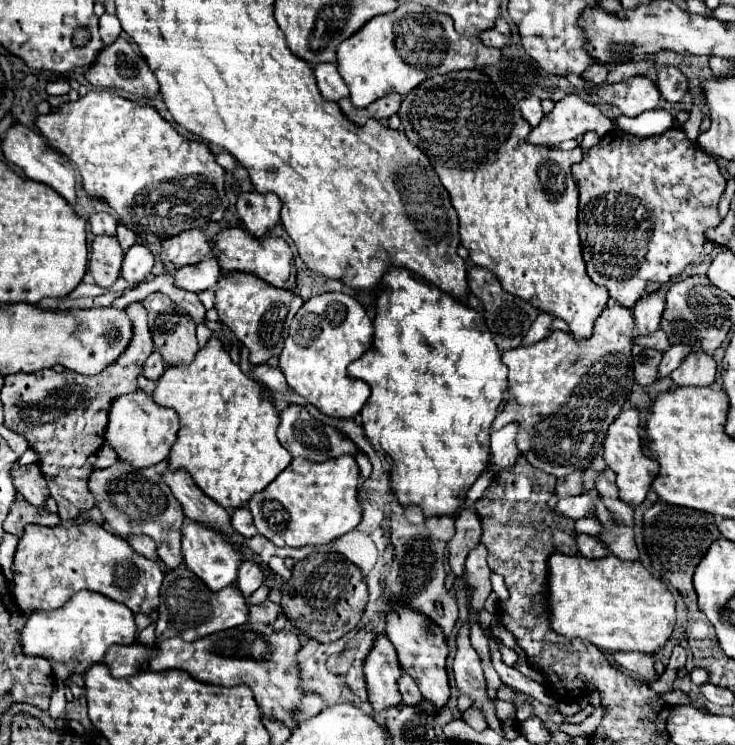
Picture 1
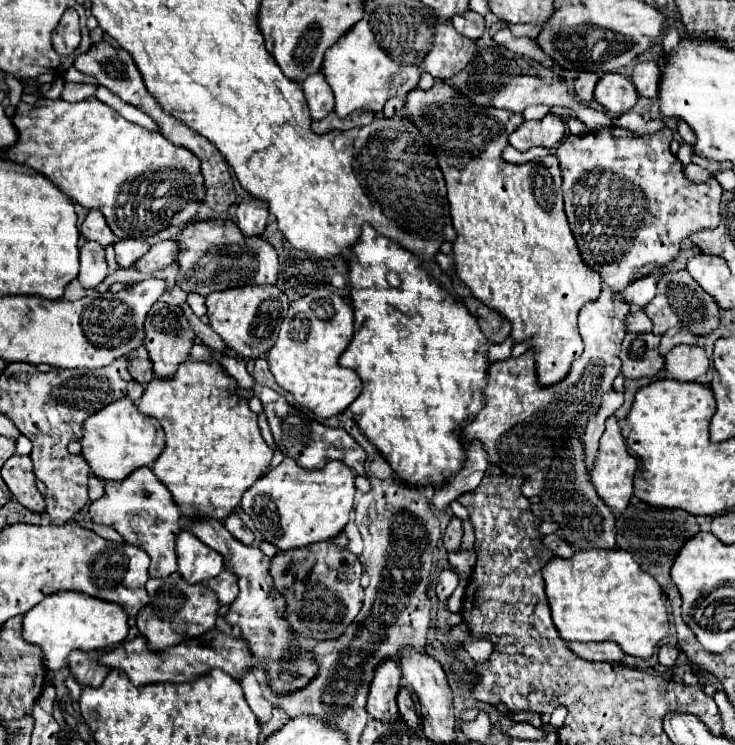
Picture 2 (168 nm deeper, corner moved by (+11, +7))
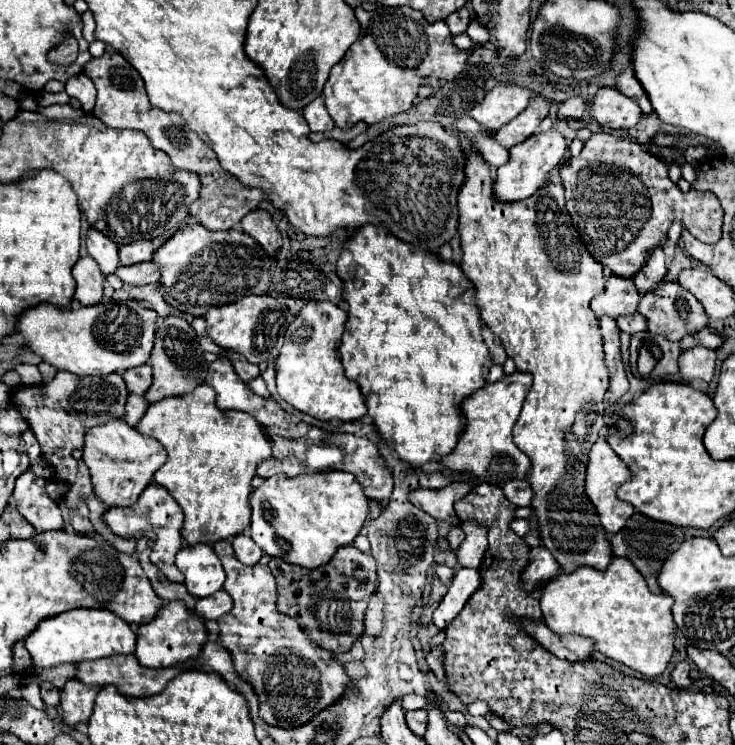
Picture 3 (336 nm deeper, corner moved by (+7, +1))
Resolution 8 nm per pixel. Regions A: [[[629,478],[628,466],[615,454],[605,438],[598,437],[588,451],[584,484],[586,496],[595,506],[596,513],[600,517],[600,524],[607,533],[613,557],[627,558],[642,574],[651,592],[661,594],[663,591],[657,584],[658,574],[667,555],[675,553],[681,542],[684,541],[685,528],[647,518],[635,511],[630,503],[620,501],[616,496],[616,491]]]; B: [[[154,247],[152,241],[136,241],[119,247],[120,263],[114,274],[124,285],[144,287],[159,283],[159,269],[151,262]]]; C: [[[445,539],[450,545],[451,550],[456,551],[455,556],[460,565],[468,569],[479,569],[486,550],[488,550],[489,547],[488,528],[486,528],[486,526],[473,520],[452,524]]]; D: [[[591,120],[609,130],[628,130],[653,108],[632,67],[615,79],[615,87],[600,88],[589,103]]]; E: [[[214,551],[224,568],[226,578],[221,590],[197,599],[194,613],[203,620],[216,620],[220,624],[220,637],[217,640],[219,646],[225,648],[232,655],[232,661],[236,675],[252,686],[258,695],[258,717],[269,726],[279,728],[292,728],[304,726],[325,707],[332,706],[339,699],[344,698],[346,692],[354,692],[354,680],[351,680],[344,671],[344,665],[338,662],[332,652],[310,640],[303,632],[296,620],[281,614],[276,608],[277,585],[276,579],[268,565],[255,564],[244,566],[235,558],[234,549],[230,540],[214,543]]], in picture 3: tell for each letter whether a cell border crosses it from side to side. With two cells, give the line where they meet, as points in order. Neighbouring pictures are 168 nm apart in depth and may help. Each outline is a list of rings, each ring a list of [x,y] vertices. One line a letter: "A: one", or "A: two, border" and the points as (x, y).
A: two, border (635, 511), (620, 529), (607, 535)
B: two, border (150, 261), (134, 264), (119, 265)
C: two, border (459, 522), (464, 540), (456, 551)
D: two, border (615, 86), (620, 92), (630, 97), (644, 115)
E: two, border (221, 590), (231, 599), (232, 606), (228, 612), (216, 620)

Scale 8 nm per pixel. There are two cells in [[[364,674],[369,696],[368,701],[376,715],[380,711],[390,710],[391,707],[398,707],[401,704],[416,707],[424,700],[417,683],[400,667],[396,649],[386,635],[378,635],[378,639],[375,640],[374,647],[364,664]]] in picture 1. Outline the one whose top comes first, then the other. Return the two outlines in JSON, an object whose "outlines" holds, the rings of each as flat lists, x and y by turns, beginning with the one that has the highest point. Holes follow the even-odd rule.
{"outlines":[[[378,635,364,664,368,701,376,715,402,704,398,681,403,672,394,645,386,635]],[[403,672,401,675,398,687,402,696,402,705,416,707,424,700,419,686,417,686,417,683,415,683,414,679,407,672]]]}

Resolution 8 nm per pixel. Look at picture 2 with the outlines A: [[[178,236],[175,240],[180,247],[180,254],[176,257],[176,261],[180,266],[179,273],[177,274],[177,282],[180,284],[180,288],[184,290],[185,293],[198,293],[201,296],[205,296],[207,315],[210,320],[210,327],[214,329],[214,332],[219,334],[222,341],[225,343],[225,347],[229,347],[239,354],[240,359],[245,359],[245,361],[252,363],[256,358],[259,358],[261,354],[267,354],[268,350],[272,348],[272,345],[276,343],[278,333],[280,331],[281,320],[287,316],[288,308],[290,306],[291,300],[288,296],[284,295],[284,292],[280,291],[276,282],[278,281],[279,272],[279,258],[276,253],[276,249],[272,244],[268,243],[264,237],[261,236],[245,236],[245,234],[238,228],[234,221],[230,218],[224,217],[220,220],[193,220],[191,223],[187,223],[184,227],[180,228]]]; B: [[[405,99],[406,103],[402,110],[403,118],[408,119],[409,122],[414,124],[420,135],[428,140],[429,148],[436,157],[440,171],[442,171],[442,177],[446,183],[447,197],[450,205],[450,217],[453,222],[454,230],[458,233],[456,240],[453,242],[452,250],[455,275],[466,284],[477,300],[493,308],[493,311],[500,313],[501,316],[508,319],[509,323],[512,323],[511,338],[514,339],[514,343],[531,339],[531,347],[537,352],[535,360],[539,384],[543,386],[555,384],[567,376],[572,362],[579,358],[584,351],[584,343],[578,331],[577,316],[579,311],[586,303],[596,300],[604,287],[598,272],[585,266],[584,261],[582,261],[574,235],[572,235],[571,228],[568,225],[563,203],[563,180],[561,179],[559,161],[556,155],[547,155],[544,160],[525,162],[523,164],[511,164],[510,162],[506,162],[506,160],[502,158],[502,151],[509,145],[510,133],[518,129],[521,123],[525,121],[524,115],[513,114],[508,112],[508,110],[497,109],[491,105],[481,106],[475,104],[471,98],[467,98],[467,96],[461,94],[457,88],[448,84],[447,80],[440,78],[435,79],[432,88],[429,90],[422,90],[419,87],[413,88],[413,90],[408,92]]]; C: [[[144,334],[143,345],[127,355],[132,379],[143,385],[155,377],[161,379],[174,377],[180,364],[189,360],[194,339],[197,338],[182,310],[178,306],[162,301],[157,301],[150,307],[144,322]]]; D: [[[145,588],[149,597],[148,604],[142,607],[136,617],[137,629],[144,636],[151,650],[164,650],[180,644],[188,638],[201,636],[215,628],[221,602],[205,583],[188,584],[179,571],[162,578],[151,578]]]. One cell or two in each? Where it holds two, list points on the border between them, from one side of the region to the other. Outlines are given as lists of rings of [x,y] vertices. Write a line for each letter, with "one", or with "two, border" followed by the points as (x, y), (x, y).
A: two, border (275, 285), (239, 285), (222, 290), (214, 290), (205, 296)
B: one
C: two, border (142, 345), (145, 347), (155, 376)
D: one

